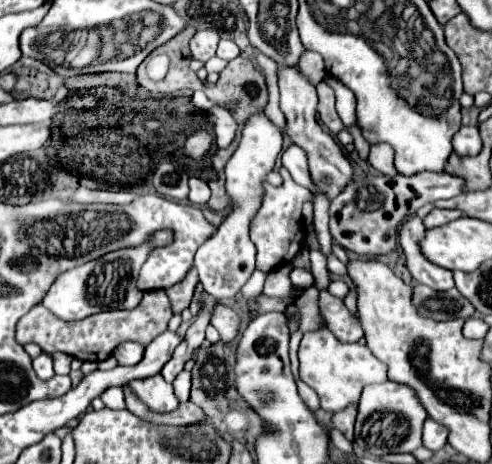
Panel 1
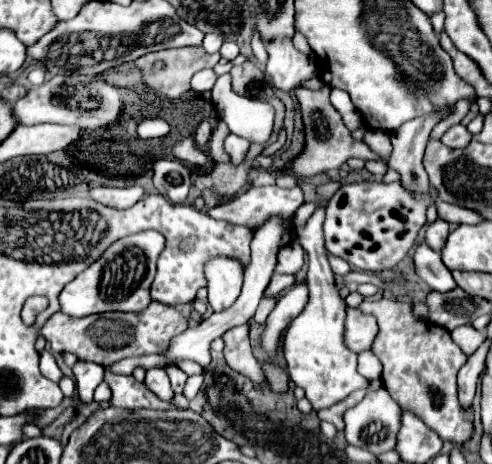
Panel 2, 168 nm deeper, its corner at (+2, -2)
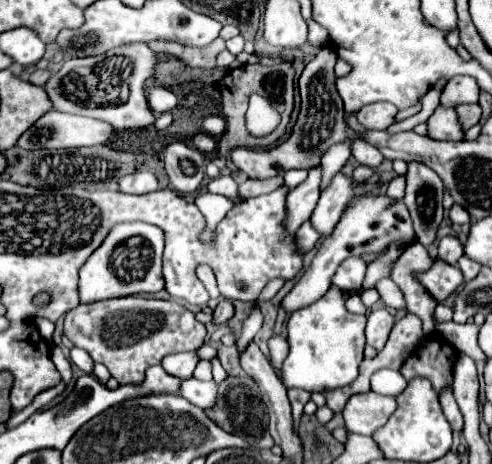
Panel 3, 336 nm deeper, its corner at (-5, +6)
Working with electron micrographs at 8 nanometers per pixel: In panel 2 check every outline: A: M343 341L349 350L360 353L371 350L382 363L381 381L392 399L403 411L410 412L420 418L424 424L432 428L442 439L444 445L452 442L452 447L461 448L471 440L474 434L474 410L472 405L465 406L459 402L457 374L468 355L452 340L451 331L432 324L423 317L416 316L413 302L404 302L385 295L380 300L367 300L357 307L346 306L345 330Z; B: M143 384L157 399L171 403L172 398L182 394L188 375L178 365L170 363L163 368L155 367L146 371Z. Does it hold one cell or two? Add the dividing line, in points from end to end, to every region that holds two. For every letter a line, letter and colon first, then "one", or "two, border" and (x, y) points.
A: two, border (357, 307), (375, 317), (376, 332), (370, 344), (371, 349)
B: two, border (164, 367), (163, 369), (175, 394)

